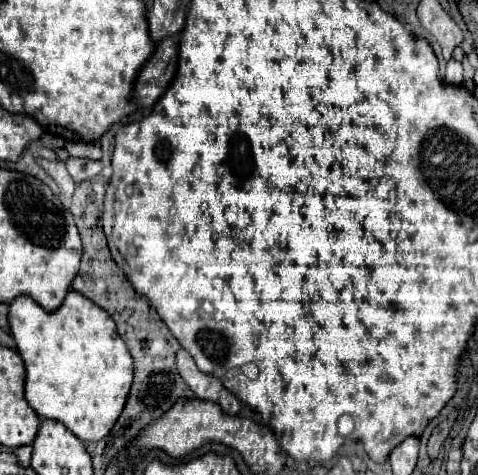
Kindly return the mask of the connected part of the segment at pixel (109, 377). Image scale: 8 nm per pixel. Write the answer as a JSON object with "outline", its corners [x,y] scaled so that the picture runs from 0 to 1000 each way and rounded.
{"outline":[[[149,608],[136,621],[132,642],[115,655],[94,655],[65,625],[40,621],[19,642],[19,693],[56,781],[52,840],[73,869],[82,878],[128,886],[169,928],[215,924],[241,895],[278,802],[278,760],[257,714],[245,705],[241,676],[232,676],[232,667],[186,625]]]}

